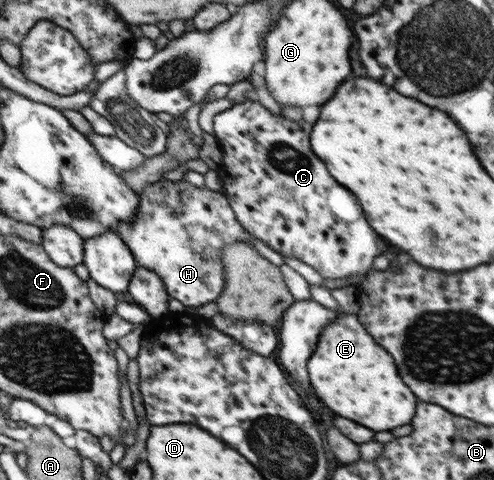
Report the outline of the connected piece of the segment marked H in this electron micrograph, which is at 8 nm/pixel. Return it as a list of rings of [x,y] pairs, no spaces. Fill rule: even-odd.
[[[185,181],[156,182],[139,195],[138,213],[132,222],[118,224],[118,236],[132,252],[137,265],[159,275],[169,297],[185,307],[216,302],[225,288],[222,249],[236,242],[253,243],[237,221],[224,193],[199,189]]]

